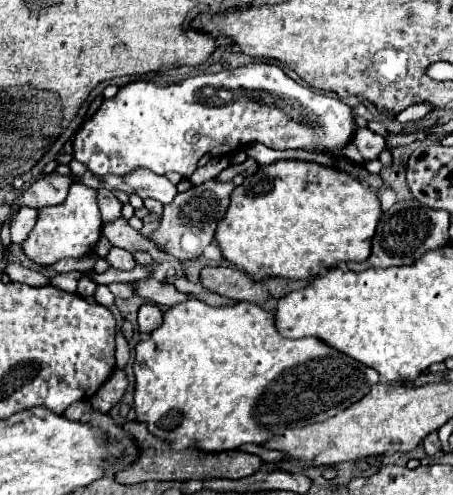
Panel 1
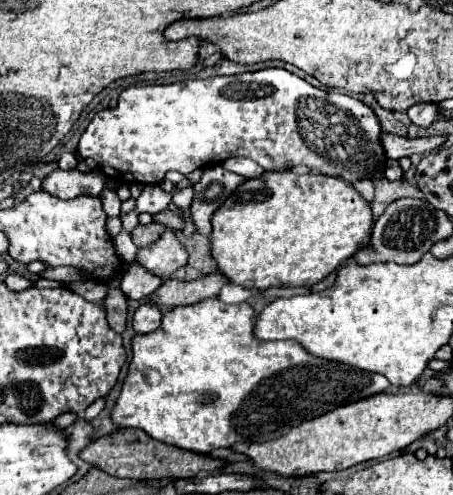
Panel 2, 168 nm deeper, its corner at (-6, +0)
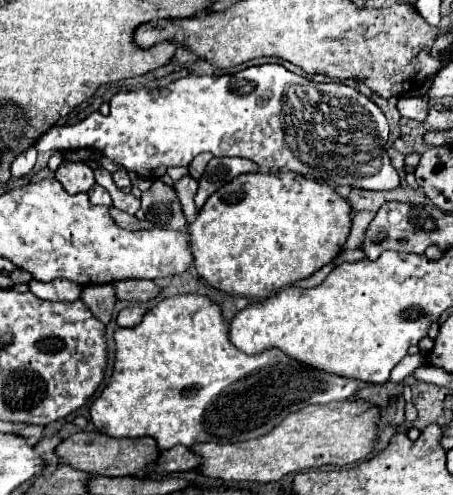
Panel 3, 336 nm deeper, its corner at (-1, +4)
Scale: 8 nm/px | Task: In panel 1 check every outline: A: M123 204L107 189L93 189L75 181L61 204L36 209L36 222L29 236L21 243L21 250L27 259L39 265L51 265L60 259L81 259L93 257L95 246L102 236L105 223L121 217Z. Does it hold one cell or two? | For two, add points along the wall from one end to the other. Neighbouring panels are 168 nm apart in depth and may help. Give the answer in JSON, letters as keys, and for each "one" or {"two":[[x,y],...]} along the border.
{"A":{"two":[[96,189],[96,200],[100,218],[104,223]]}}

